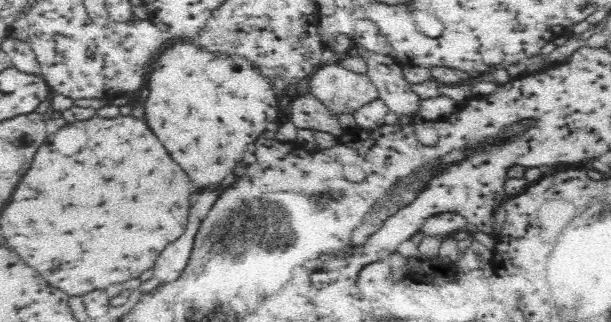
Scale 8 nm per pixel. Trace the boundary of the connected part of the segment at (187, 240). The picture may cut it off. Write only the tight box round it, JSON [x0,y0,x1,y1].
[149,214,199,283]

